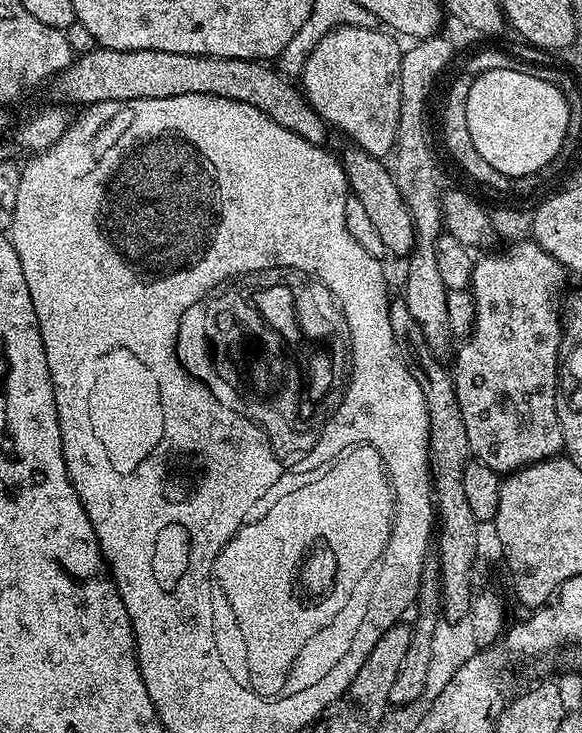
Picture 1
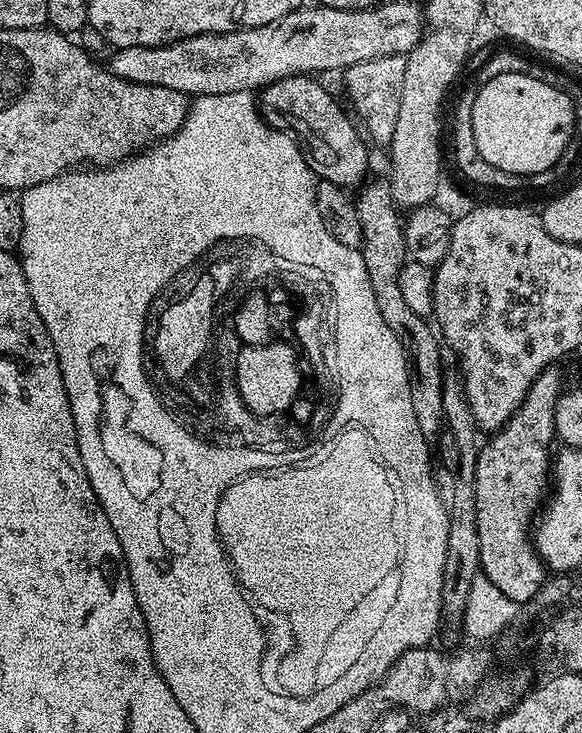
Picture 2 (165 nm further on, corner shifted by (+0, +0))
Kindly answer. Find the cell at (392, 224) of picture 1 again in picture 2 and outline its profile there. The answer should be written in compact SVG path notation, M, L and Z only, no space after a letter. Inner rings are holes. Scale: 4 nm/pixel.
M305 74L288 76L269 84L258 96L260 115L268 118L273 112L280 119L279 127L298 137L298 143L308 158L308 165L320 180L341 186L359 185L369 175L365 137L358 134L353 117L347 111L344 113L339 102L316 80L319 79Z

